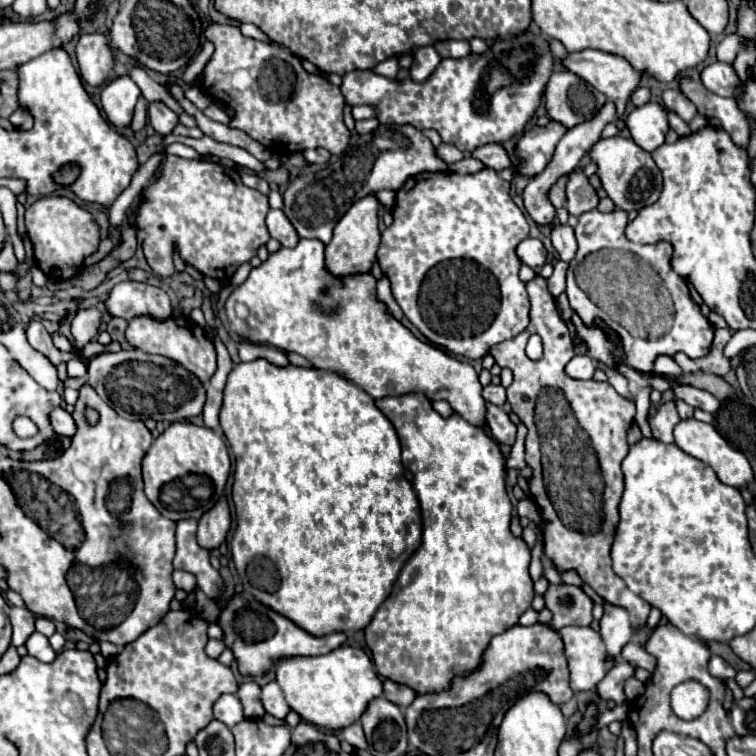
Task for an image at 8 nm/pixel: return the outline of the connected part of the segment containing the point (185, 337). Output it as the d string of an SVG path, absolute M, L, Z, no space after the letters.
M137 317L133 321L129 321L129 327L127 327L127 341L145 351L145 353L157 353L157 355L165 355L177 363L181 363L185 369L189 369L191 373L195 373L201 381L209 381L211 375L215 373L217 369L217 363L215 363L215 347L213 343L205 337L205 331L197 325L191 323L189 327L189 321L183 317L183 323L177 325L175 319L167 319L167 321L155 321L151 317Z

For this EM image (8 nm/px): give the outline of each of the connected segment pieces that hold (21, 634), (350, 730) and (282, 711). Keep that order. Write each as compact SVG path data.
M11 607L9 611L9 619L13 625L13 645L25 645L27 637L35 631L35 615L31 615L29 609L21 609L21 607Z
M353 723L353 725L345 727L339 735L341 735L341 739L345 739L355 749L367 749L367 739L365 739L365 733L363 733L361 723Z
M271 681L263 687L263 693L261 693L261 701L263 701L263 707L267 713L271 713L273 717L279 717L279 719L285 719L285 715L291 711L289 705L285 703L283 699L283 693L281 693L281 687Z

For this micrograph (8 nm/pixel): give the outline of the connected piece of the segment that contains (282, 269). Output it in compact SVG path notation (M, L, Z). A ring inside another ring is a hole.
M301 239L297 247L287 249L281 247L277 253L271 253L265 263L261 263L257 269L251 269L247 281L239 285L227 299L225 311L231 329L249 343L257 345L273 345L279 351L287 353L299 353L303 355L313 367L337 373L339 377L355 383L357 387L365 389L373 399L379 397L399 397L407 393L421 393L431 401L445 399L449 405L471 425L485 427L485 399L481 397L481 383L477 371L465 363L459 361L445 351L419 341L413 337L413 333L403 327L393 315L385 311L385 305L377 299L375 293L375 279L371 273L367 275L353 275L345 279L335 279L325 269L325 257L323 257L325 245L319 239ZM237 305L245 305L249 315L239 319L237 317Z

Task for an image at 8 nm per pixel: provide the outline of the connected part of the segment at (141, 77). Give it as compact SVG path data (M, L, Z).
M141 67L131 69L131 79L137 83L137 87L141 89L141 95L143 95L149 103L155 103L155 101L165 103L169 109L173 109L177 115L181 115L183 107L179 105L179 101L169 93L169 89L165 89L165 87L159 85L157 81L153 81L153 79L145 73L145 69L141 69Z

